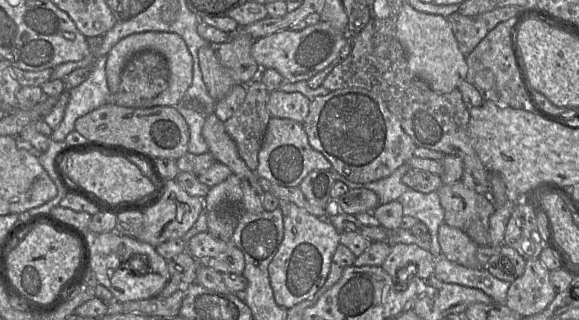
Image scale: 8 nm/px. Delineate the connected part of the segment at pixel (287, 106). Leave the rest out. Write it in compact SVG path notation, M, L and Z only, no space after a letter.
M274 90L269 92L267 110L272 117L303 123L310 111L311 100L300 92Z

